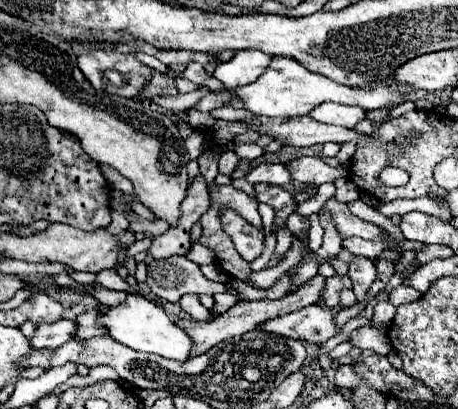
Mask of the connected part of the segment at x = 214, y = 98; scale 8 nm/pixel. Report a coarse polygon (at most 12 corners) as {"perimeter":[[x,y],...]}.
{"perimeter":[[274,56],[252,84],[202,96],[212,112],[238,98],[256,116],[292,118],[322,102],[394,108],[388,86],[350,88]]}

